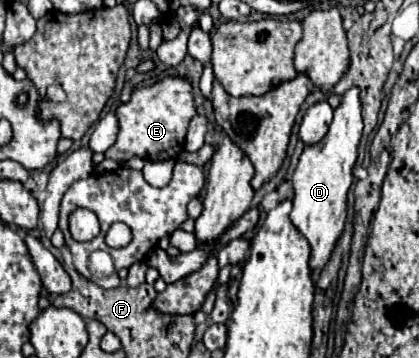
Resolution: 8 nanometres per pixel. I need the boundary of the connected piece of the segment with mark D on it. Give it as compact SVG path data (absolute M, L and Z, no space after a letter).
M352 87L340 107L334 111L334 119L330 123L330 129L326 137L316 143L308 145L298 161L298 167L292 175L292 187L294 187L294 199L292 199L292 213L290 221L300 231L300 235L306 237L310 243L310 265L312 265L312 279L318 279L320 271L330 259L330 253L334 251L338 239L344 231L346 221L346 195L352 185L352 167L356 163L356 151L362 137L362 105L358 97L358 87Z

